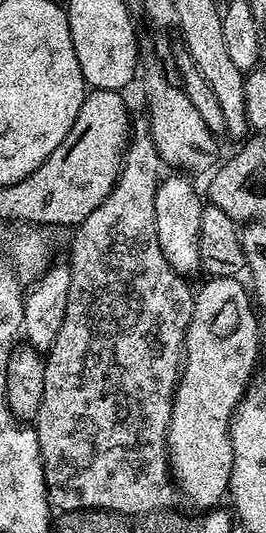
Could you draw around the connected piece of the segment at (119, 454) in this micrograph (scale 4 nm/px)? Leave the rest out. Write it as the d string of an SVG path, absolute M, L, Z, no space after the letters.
M135 117L132 122L132 129L129 139L126 144L126 153L122 156L122 167L118 173L116 184L112 188L112 192L108 192L108 196L104 200L104 204L100 204L94 209L79 224L73 227L72 234L74 239L70 242L70 259L68 265L70 267L70 287L68 288L68 308L64 312L64 324L60 324L60 332L56 332L56 340L50 345L50 351L45 355L46 367L44 368L44 396L40 400L40 412L36 419L36 429L38 439L40 440L40 452L42 453L42 463L44 464L44 480L46 481L46 495L50 501L51 507L55 511L65 512L68 510L111 510L112 512L120 512L121 514L143 514L144 512L152 512L153 510L165 510L173 507L174 490L176 494L176 482L172 477L170 468L170 455L166 449L166 437L168 436L168 428L170 427L170 417L172 416L172 404L174 403L174 393L178 387L178 379L182 376L182 364L184 361L184 347L186 345L186 329L190 323L190 317L194 311L194 300L196 297L195 291L190 290L190 286L185 277L177 274L172 268L172 264L168 264L168 260L164 260L164 252L160 252L160 240L156 236L156 192L160 181L160 173L158 174L158 166L160 167L160 159L156 152L156 144L152 140L152 132L150 131L150 123L145 117Z

